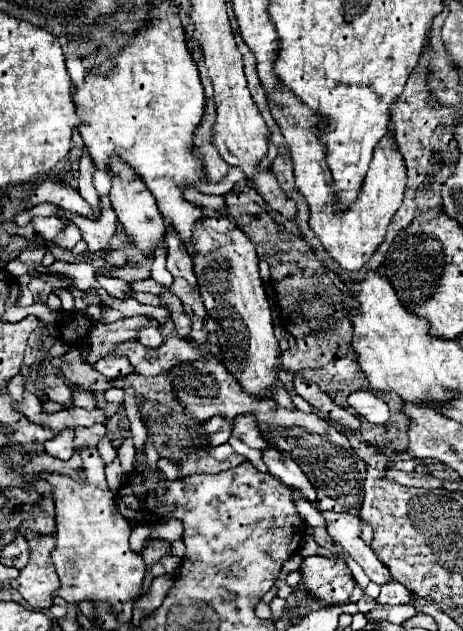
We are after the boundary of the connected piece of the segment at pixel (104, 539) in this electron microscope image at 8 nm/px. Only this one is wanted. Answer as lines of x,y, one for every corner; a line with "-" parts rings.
66,427
54,439
44,443
44,453
62,461
68,461
74,451
82,457
82,465
78,469
82,479
60,473
40,473
40,479
52,485
50,493
56,505
56,547
52,551
52,561
60,577
60,589
56,595
68,603
80,603
84,599
110,601
110,605
120,613
122,605
142,591
146,567
142,555
132,553
128,545
132,527
114,507
114,493
106,485
104,461
98,449
76,449
72,427

